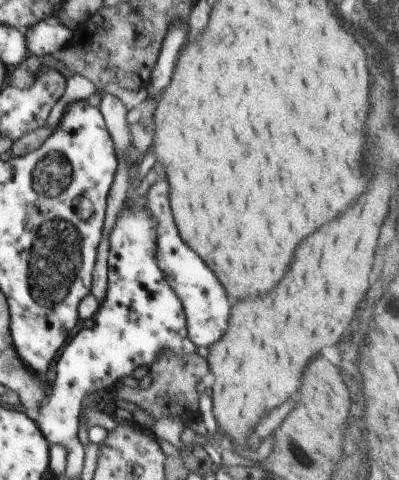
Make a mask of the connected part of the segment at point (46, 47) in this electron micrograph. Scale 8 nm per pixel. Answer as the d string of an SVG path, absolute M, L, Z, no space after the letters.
M41 20L24 31L26 46L30 54L37 57L64 49L72 38L72 30L53 20Z

